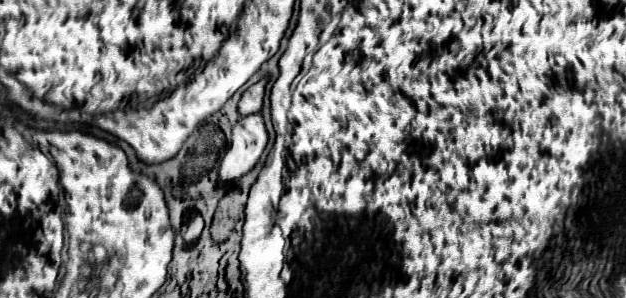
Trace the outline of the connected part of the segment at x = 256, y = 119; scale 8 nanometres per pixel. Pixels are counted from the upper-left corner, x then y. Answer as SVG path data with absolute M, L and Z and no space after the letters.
M261 113L241 117L233 127L233 141L219 165L217 187L231 189L239 179L249 173L261 159L267 145L267 131Z

